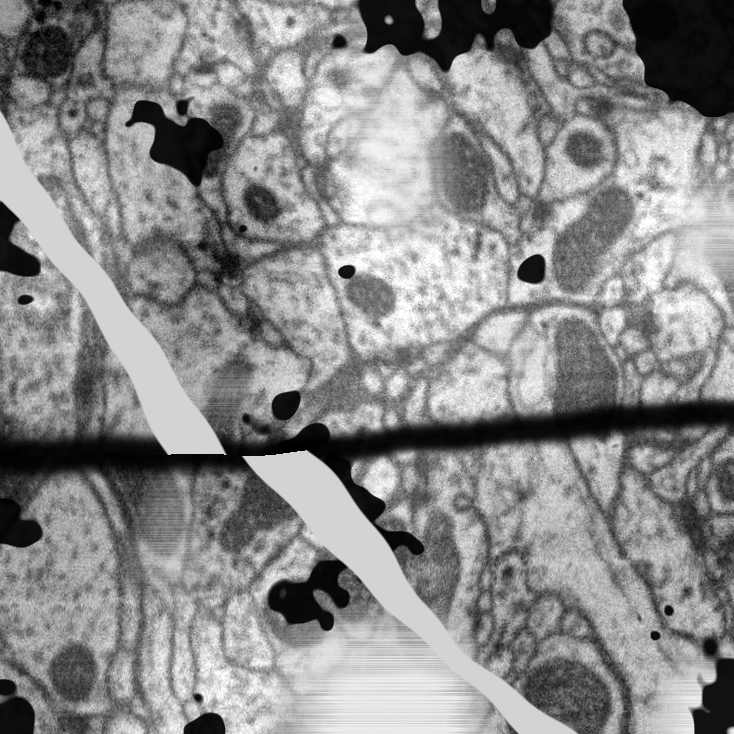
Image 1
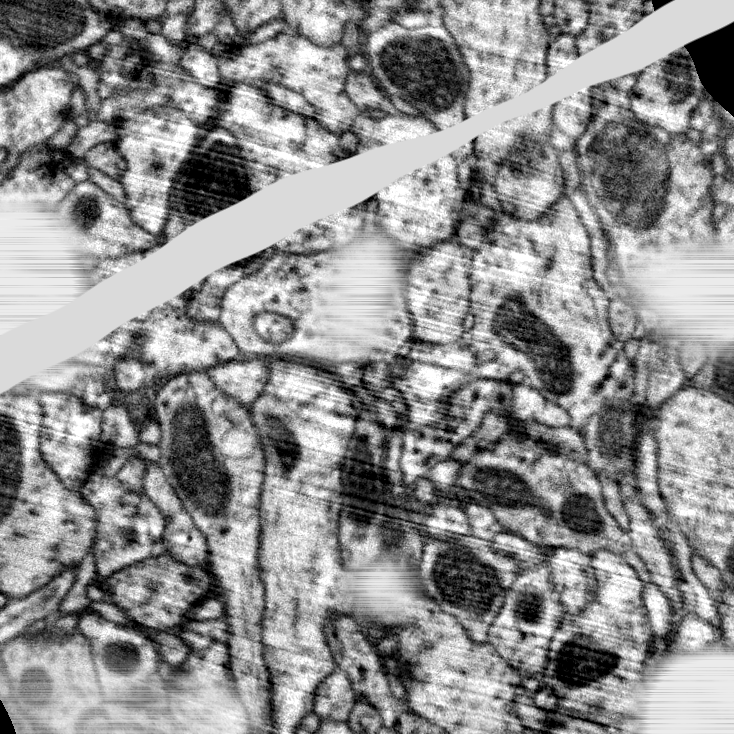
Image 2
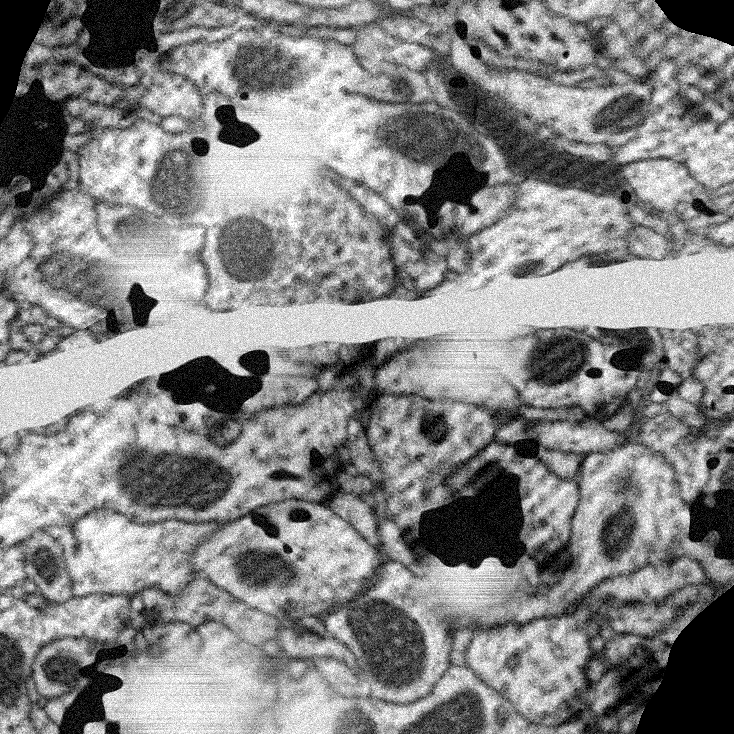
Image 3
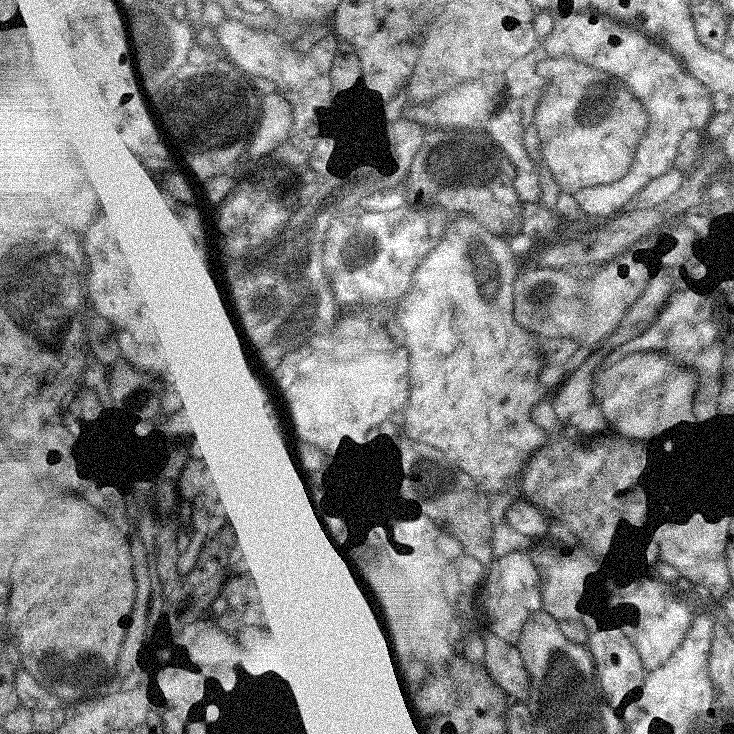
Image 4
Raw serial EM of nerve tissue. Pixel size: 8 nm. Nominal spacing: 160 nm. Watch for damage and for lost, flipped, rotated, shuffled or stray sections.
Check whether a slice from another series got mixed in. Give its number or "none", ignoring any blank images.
none

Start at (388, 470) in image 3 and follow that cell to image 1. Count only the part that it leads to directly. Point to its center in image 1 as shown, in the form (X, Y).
(398, 289)

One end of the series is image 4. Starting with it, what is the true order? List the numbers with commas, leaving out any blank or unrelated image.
4, 2, 1, 3

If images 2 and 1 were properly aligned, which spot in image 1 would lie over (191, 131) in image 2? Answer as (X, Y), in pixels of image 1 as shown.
(453, 107)

